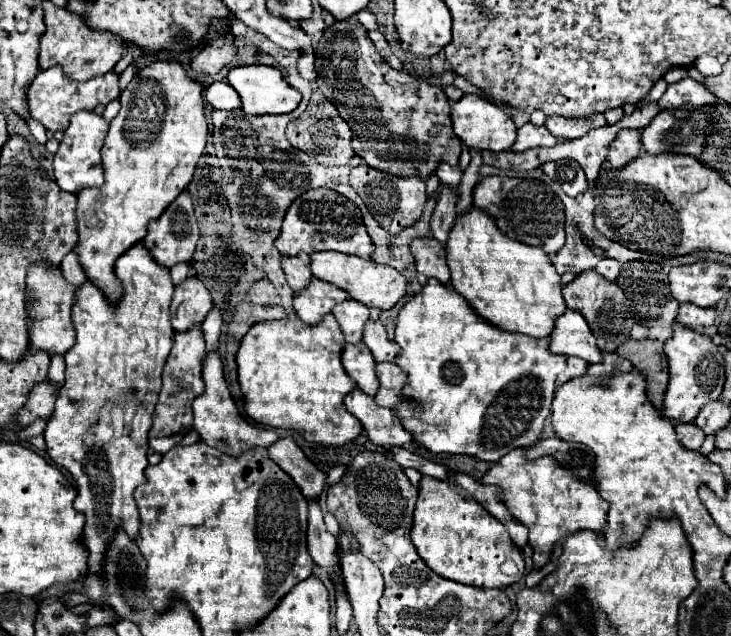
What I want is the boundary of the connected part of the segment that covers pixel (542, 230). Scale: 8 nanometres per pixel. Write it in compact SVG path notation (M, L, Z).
M507 176L481 178L473 188L473 206L489 214L505 236L529 246L543 246L545 254L555 254L565 244L563 202L553 194L547 184L539 180Z

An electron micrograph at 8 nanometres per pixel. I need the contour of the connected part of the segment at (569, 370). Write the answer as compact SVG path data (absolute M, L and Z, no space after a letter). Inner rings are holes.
M567 358L567 368L565 368L565 372L557 378L557 382L555 382L555 388L559 388L559 386L563 386L565 382L569 382L569 380L573 380L573 378L577 378L577 376L583 376L587 372L587 364L583 362L583 360L577 360L577 358Z

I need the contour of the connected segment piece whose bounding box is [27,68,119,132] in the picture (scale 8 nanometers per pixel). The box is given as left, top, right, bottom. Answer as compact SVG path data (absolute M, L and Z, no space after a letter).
M49 68L49 70L41 70L35 78L35 82L31 84L27 98L29 98L29 112L35 120L39 120L47 130L57 132L57 130L65 130L69 126L69 118L71 114L79 112L79 110L95 110L97 104L109 104L111 100L115 100L119 96L119 76L109 72L105 76L87 80L87 82L69 82L61 76L61 68Z

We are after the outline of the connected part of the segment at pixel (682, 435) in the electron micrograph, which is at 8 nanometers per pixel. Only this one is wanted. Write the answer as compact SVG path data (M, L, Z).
M681 424L675 428L677 430L677 440L683 448L687 450L699 450L699 446L705 440L705 434L695 426L695 424Z

